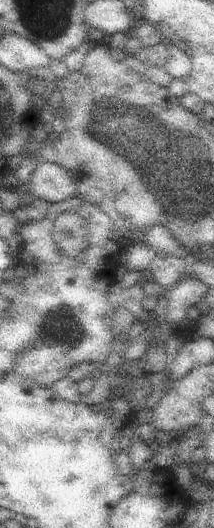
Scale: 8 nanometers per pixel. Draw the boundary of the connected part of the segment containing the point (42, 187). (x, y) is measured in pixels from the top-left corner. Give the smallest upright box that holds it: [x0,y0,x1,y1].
[28,162,79,203]

